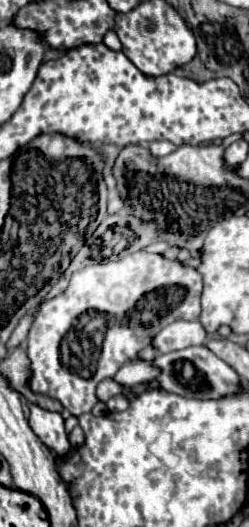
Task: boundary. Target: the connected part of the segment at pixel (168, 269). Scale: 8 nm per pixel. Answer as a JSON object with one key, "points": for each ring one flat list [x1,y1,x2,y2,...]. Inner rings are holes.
{"points":[[137,251,117,261,103,261,75,271,71,275,69,287,61,295,37,307,37,317,27,339,27,353,31,359,31,389,39,389,43,395,59,399,63,407,75,417,89,413,99,401,95,397,95,387,101,379,113,377,125,359,135,357,143,347,151,343,155,333,159,333,169,323,177,319,199,319,201,291,203,279,195,267,147,251],[135,317,151,317,151,325,145,325]]}

